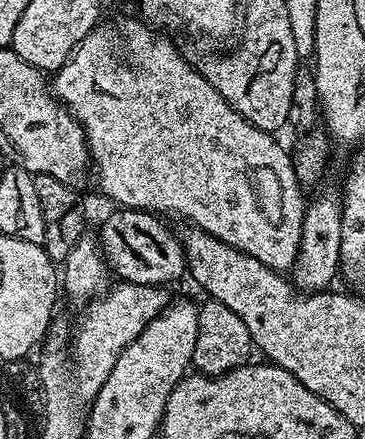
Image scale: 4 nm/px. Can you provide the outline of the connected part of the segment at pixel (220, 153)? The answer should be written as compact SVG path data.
M107 20L96 24L95 29L79 43L70 60L60 66L53 76L53 95L59 103L75 115L76 120L87 135L87 151L91 154L93 172L99 175L99 188L111 200L116 200L116 205L123 208L137 208L144 212L172 212L175 216L184 216L188 225L205 230L213 234L221 242L257 258L257 262L265 262L265 266L272 268L274 272L283 274L295 267L295 259L299 253L301 242L301 230L303 229L303 213L305 211L304 189L301 187L295 173L295 162L290 151L286 152L275 141L272 133L261 130L250 124L217 90L204 78L202 71L195 68L175 49L173 41L154 32L150 23L139 20Z

